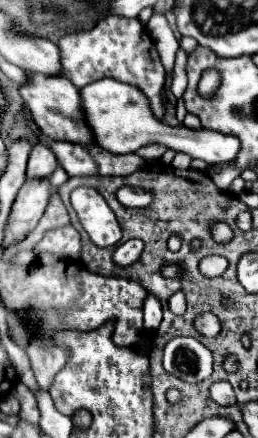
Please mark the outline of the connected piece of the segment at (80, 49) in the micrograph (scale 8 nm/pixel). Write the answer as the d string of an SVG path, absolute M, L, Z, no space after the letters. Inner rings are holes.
M109 16L101 20L93 30L63 36L59 42L59 50L61 50L61 64L65 68L65 76L77 88L83 88L105 76L121 82L129 82L141 88L141 91L149 96L151 110L156 118L162 119L165 115L166 108L162 96L164 68L152 38L137 18ZM131 48L135 48L135 56ZM127 50L131 50L131 54L127 54ZM127 72L129 72L129 80L127 80Z

